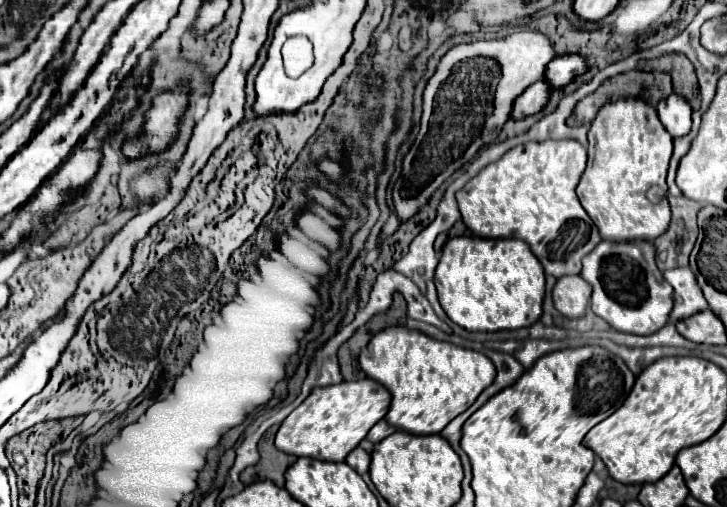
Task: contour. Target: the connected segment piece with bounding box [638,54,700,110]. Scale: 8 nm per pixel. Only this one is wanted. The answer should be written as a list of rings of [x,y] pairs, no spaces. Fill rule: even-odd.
[[[670,54],[670,56],[662,56],[656,60],[642,60],[638,62],[638,68],[642,68],[646,72],[646,68],[652,70],[660,70],[660,72],[668,72],[672,76],[672,84],[674,84],[674,92],[680,94],[682,98],[686,98],[686,102],[692,106],[692,110],[700,108],[698,102],[698,80],[694,74],[694,66],[690,64],[690,60],[686,56],[680,54]]]

